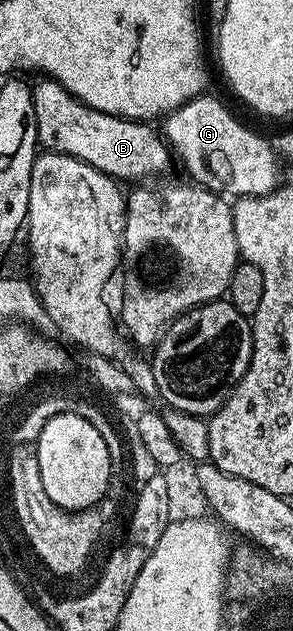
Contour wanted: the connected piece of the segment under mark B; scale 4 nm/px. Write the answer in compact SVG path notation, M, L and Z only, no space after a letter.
M40 79L43 80L31 87L31 96L39 142L46 150L77 157L116 181L151 181L166 176L163 174L170 169L173 155L166 138L156 128L156 132L151 128L154 126L101 113L71 96L56 79Z

